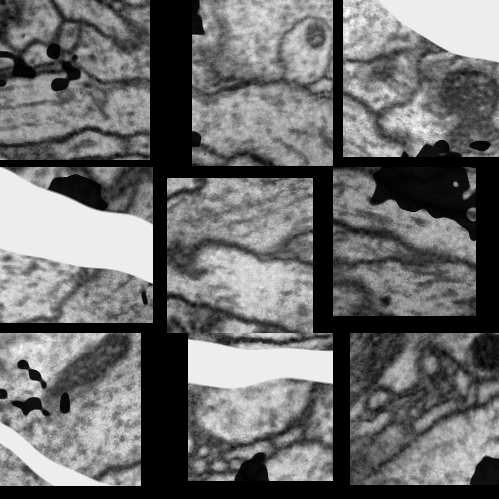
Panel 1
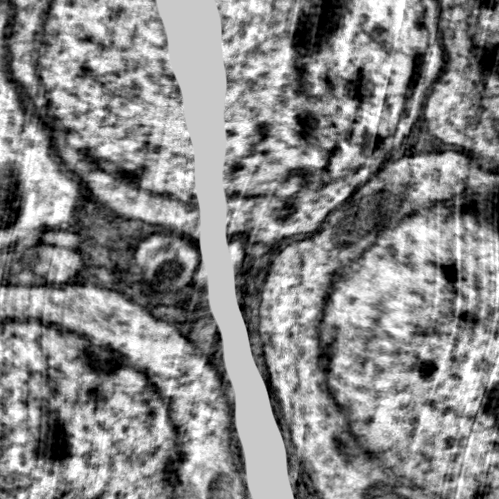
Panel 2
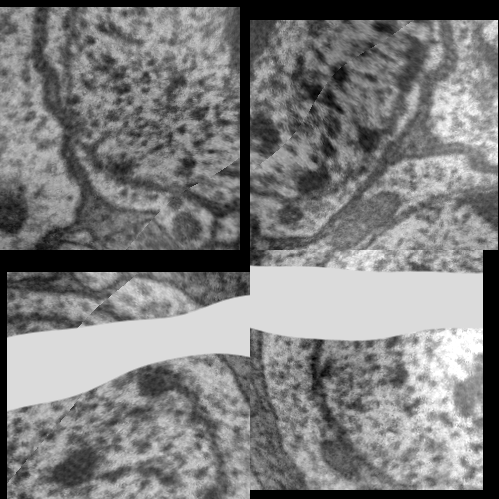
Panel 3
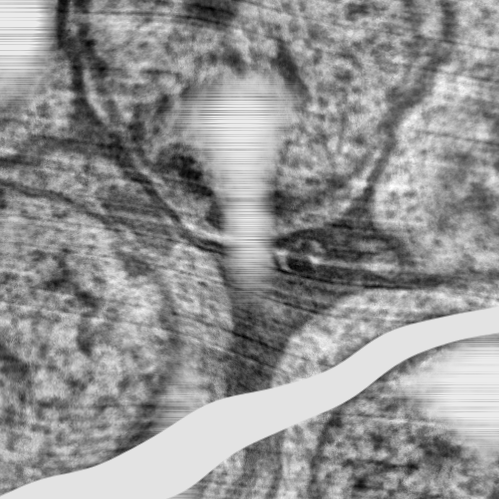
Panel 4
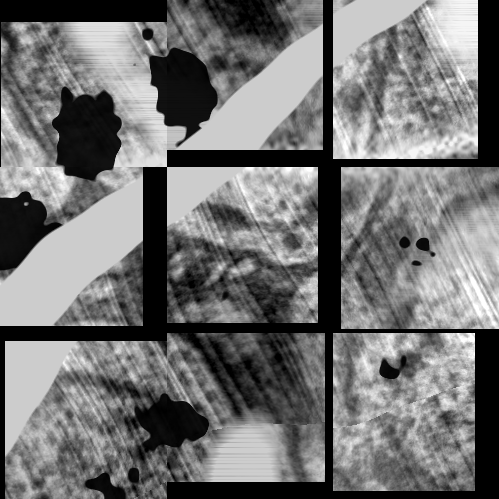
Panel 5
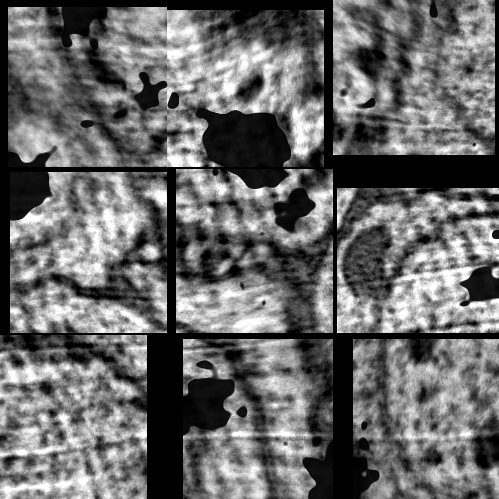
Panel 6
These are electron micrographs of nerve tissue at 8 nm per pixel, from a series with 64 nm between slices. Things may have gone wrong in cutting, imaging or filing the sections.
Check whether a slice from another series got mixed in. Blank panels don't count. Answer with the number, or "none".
1

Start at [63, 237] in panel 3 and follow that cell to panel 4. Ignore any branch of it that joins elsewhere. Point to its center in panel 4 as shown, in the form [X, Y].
[370, 245]

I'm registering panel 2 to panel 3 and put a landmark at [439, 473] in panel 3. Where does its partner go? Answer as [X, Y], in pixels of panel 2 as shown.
[456, 468]

